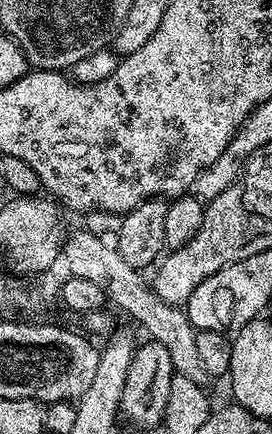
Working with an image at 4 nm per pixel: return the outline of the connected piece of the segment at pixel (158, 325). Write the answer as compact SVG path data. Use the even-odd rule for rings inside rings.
M82 229L76 234L68 233L62 244L61 258L62 261L67 261L66 273L77 278L93 280L93 284L97 284L97 288L101 288L110 301L112 299L121 309L133 316L152 341L167 348L176 373L204 385L208 377L201 366L201 360L198 359L196 330L187 318L186 311L182 307L169 305L161 300L150 283L146 283L139 275L142 273L136 267L125 264L118 249L112 243L111 246L107 243L110 241L104 240L90 229Z

